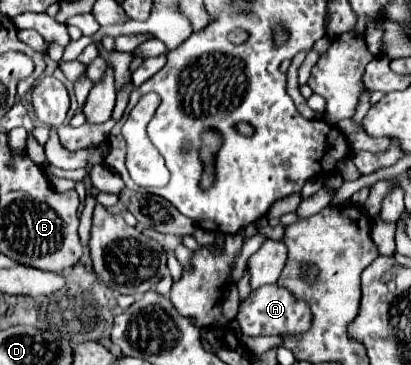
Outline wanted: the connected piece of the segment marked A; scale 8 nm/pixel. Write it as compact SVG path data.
M266 284L250 292L240 304L236 322L246 336L272 336L272 334L302 334L312 326L312 312L304 300L298 300L288 288L278 284Z

